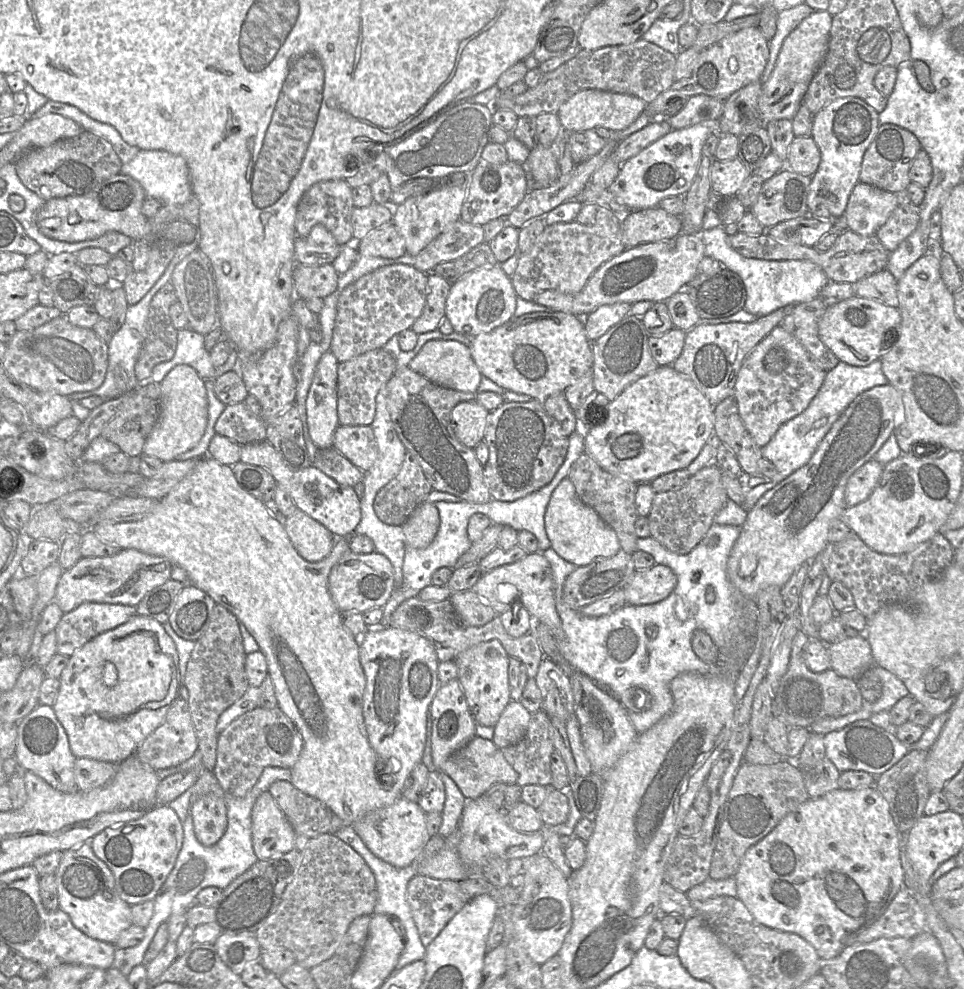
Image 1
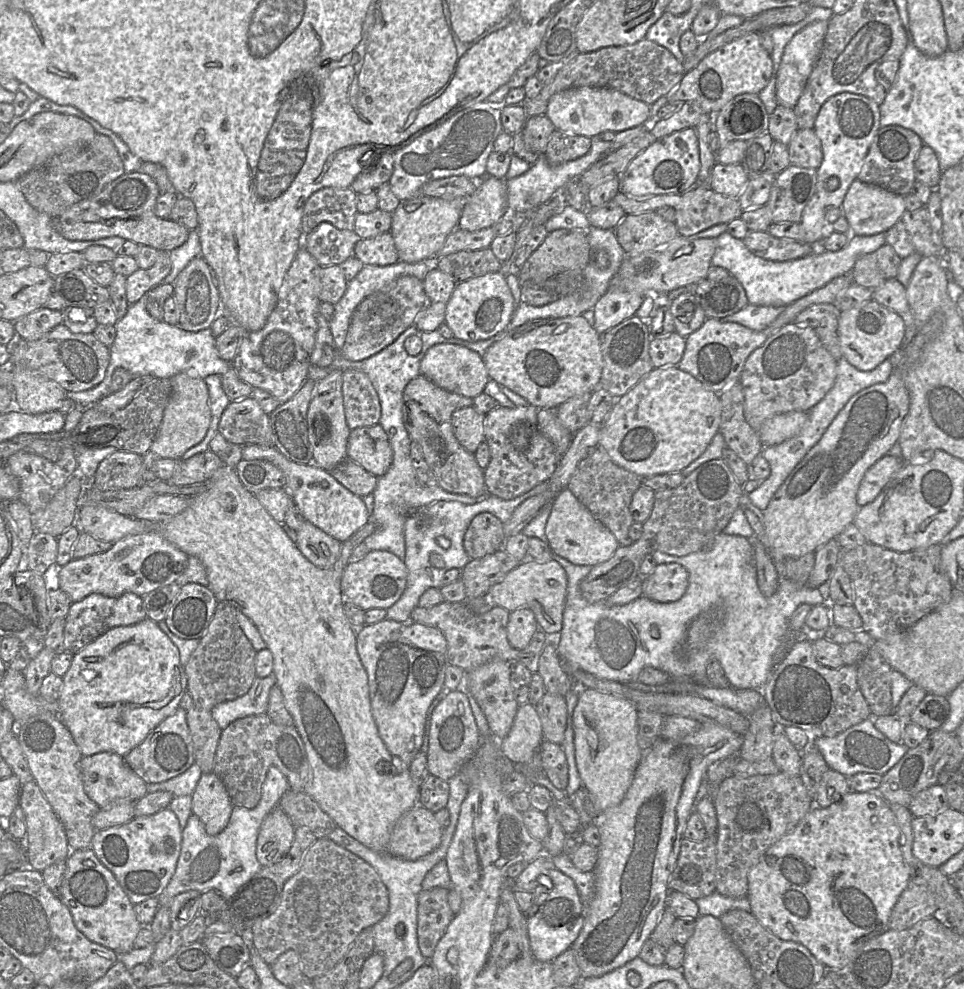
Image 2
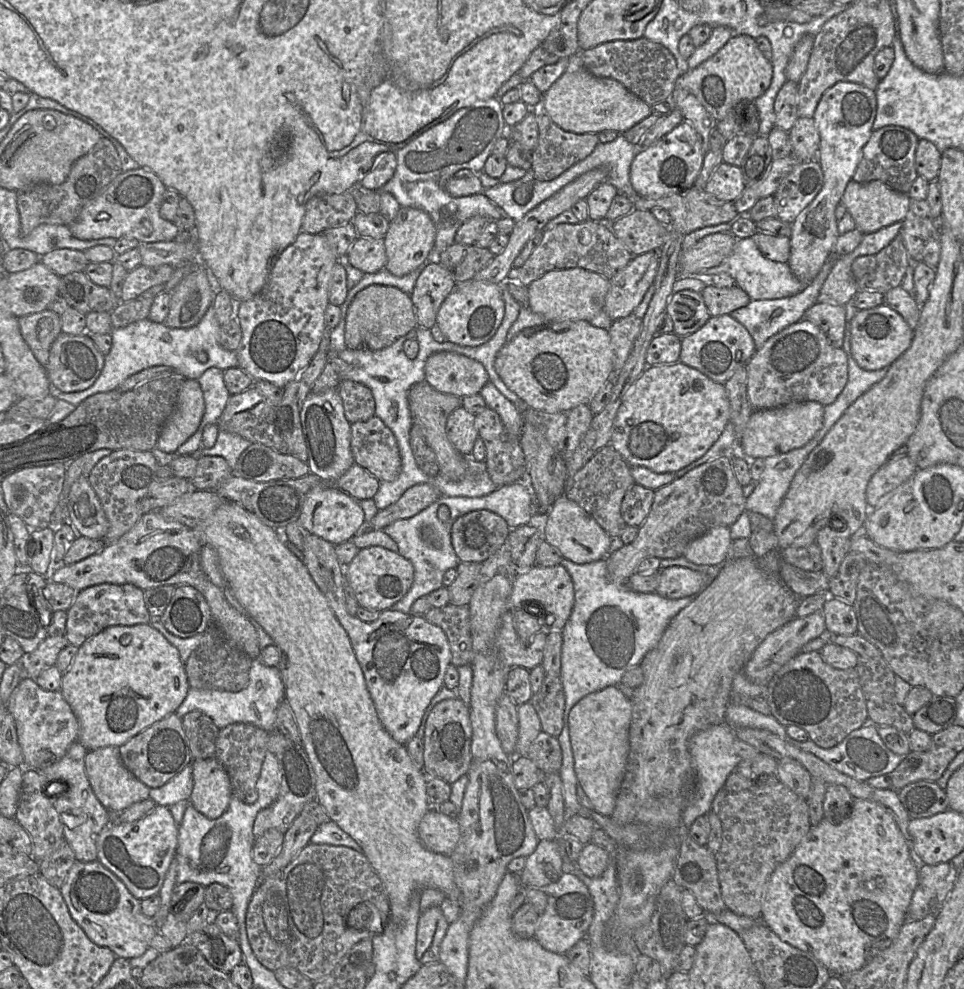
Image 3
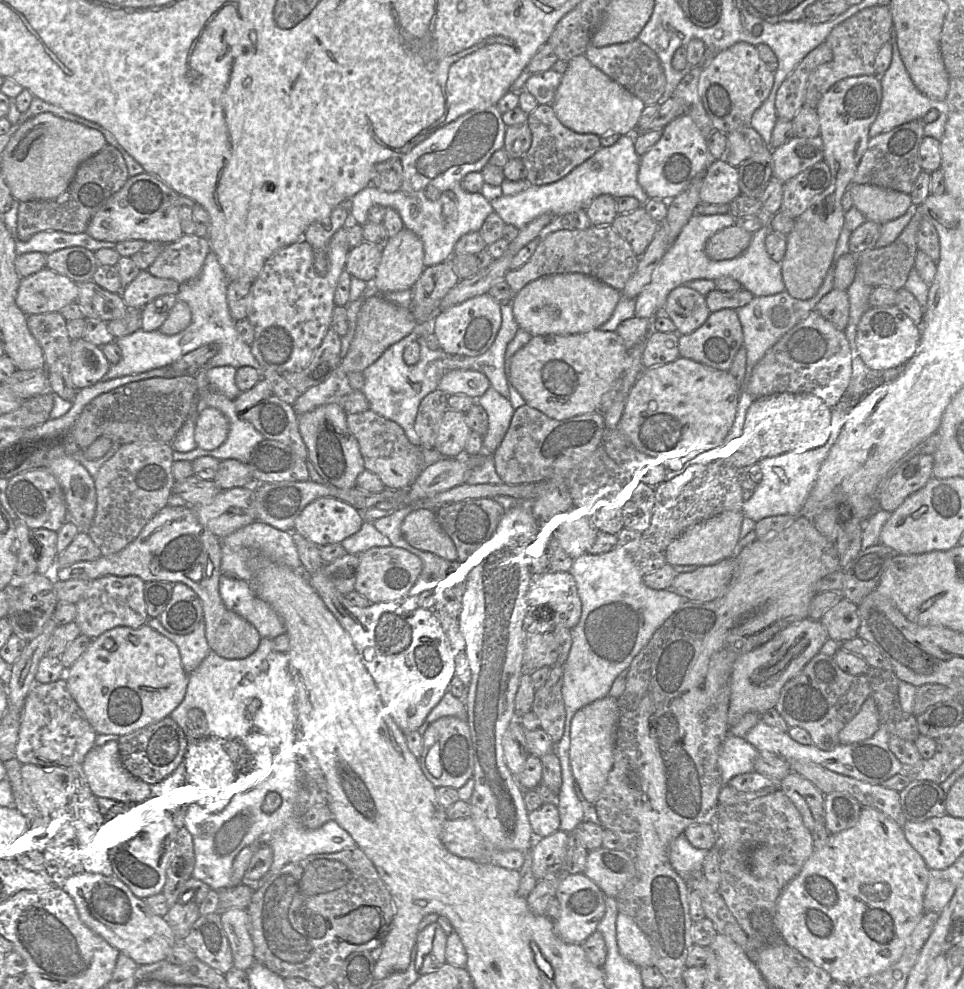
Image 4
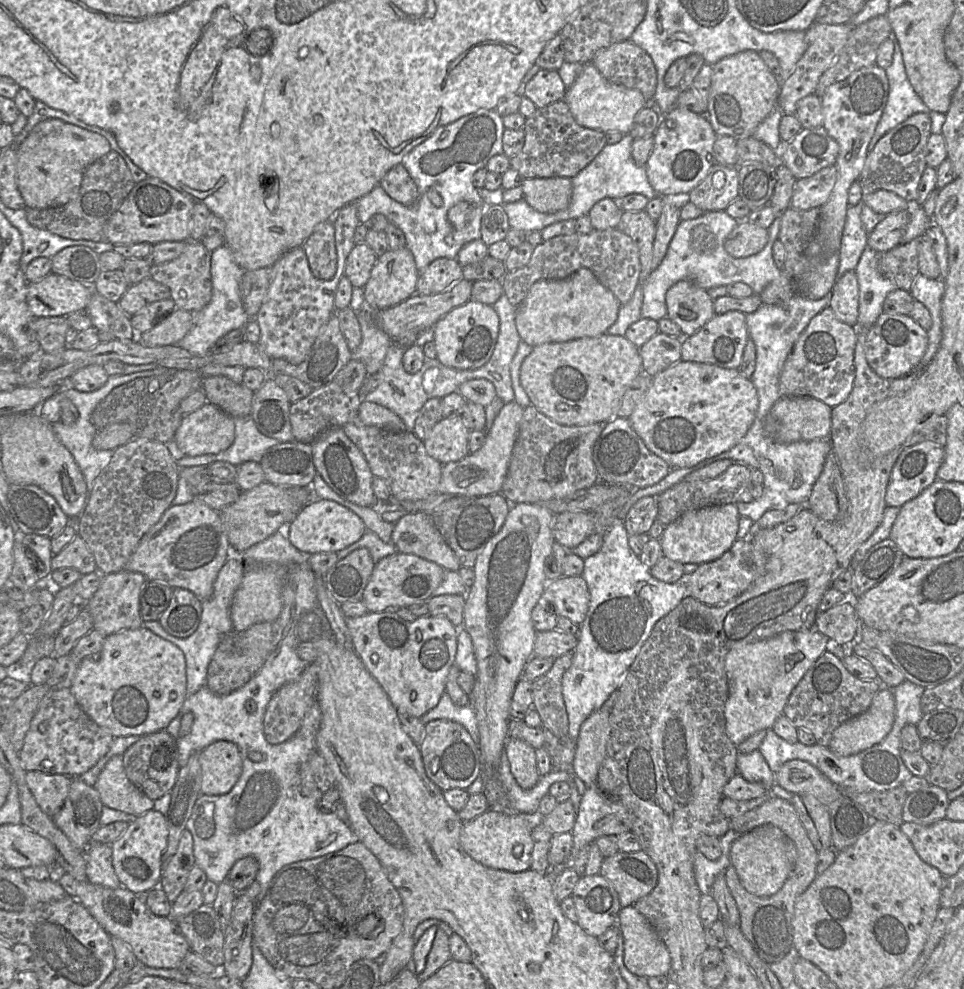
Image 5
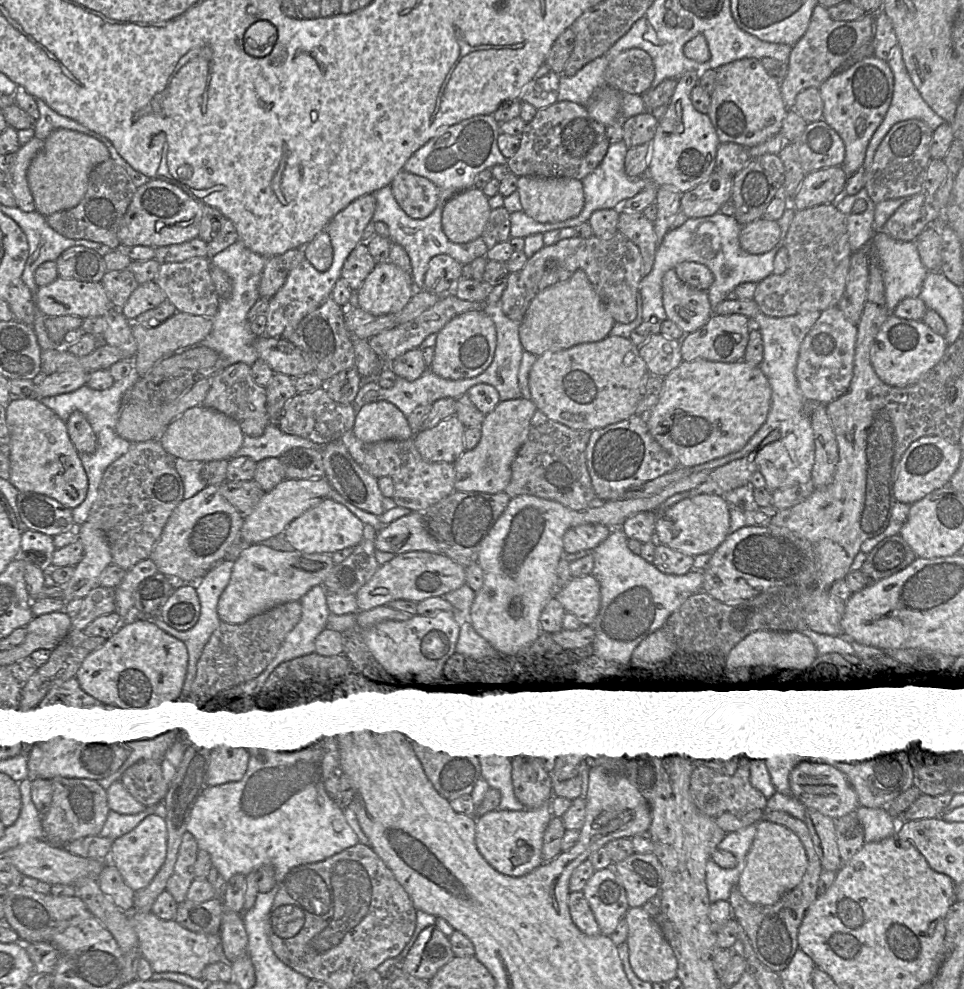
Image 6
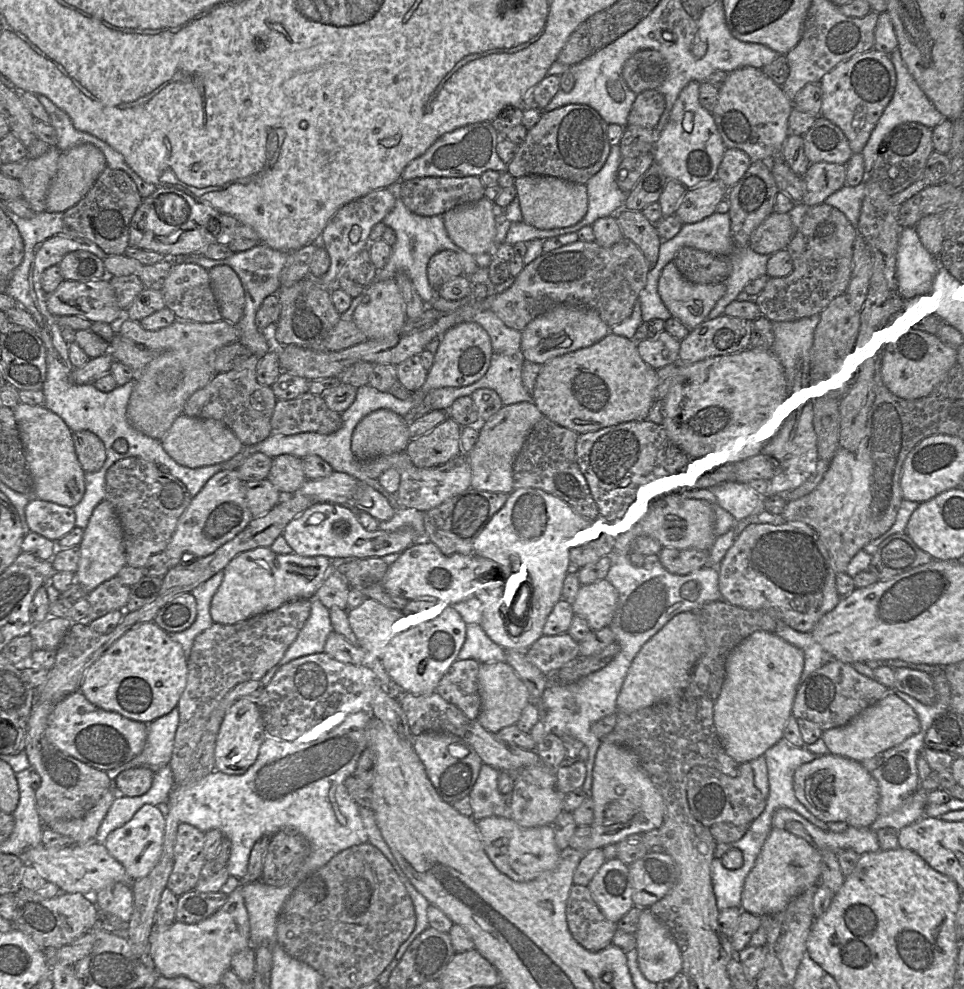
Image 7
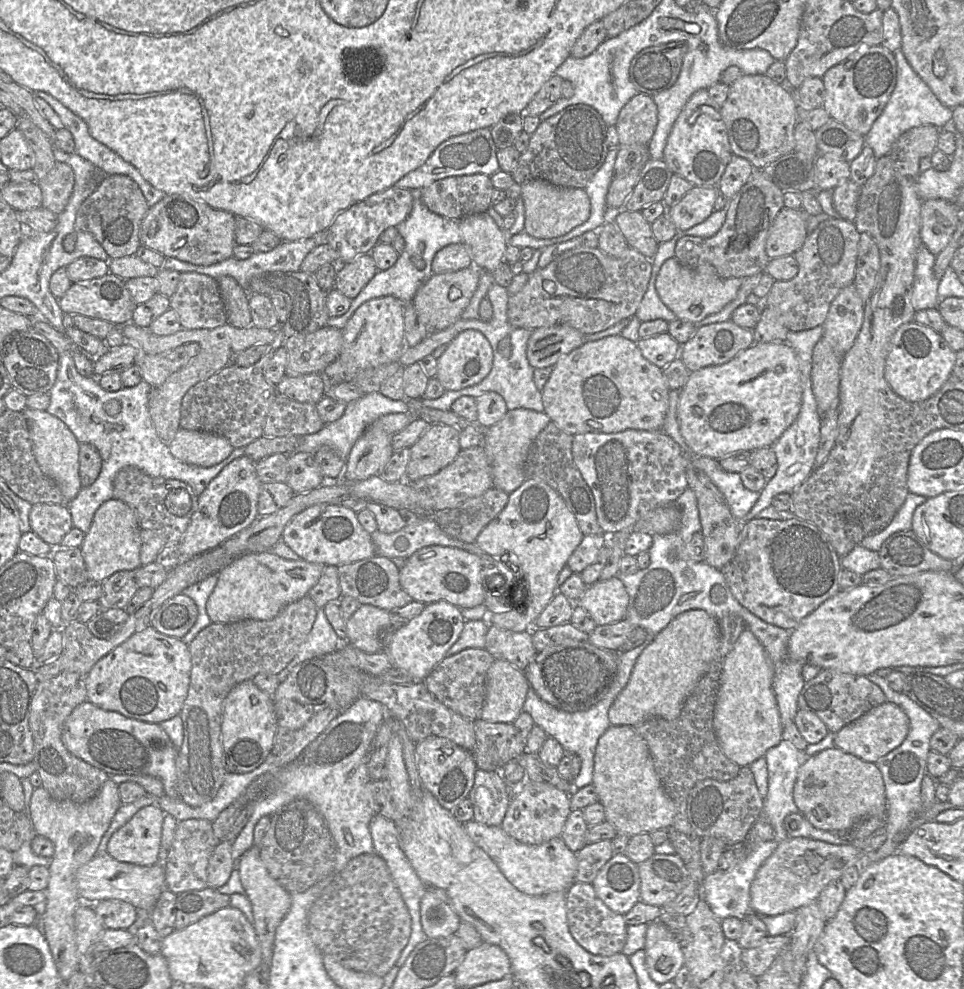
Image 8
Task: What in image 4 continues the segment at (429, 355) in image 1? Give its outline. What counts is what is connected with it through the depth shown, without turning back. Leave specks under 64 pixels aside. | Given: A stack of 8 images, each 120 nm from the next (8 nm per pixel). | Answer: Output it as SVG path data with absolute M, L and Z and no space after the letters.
M457 369L443 375L438 390L447 395L466 395L477 400L490 386L489 379L483 373Z

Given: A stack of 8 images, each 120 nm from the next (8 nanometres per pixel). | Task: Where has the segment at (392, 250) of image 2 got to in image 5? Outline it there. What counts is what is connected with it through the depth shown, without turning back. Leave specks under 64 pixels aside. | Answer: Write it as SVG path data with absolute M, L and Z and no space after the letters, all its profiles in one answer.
M366 243L354 245L347 257L344 273L353 287L365 286L377 259L376 253Z

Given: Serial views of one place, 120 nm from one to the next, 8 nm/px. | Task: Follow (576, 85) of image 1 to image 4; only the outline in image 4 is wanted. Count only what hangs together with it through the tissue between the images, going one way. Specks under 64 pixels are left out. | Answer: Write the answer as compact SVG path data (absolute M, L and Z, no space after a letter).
M637 39L604 47L588 46L586 58L612 80L623 86L645 105L660 101L666 85L666 77L657 54Z

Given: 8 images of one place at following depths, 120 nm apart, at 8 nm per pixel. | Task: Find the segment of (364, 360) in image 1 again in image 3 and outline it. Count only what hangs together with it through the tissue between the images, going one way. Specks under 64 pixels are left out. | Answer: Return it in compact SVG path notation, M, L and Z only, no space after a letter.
M342 380L337 390L343 402L345 418L350 424L366 421L375 415L375 401L367 386Z

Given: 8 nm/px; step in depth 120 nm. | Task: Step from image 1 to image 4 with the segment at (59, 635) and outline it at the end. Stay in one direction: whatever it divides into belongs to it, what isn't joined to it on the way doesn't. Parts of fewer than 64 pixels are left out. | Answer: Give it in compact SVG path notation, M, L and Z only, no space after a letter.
M104 576L89 581L88 589L75 604L77 624L81 635L91 639L116 627L138 629L150 619L144 599L145 582L137 576Z

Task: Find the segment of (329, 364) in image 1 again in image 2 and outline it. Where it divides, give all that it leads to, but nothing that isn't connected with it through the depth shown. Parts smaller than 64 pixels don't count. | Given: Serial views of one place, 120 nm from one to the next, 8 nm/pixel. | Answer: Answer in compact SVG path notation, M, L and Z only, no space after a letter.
M331 370L316 383L307 413L308 439L312 447L313 464L330 471L347 457L347 441L350 429L346 423L343 396L342 372Z

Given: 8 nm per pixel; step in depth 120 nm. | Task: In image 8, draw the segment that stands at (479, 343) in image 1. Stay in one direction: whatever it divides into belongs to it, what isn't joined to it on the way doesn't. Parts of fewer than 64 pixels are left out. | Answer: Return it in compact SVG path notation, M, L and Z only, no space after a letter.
M621 335L607 336L582 346L562 356L541 390L544 412L564 432L577 435L588 432L618 433L628 429L662 430L668 409L670 388L663 369L642 355L637 342Z

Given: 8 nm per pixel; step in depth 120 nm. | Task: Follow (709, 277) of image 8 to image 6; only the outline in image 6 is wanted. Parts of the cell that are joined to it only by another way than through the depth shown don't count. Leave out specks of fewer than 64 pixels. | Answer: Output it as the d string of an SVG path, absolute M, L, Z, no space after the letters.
M674 268L664 274L662 290L668 319L685 334L701 328L713 315L707 291L694 289L682 282Z

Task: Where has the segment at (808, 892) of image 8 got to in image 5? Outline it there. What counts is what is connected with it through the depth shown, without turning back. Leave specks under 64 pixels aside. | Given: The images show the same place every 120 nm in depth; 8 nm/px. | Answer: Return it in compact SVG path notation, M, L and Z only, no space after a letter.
M767 824L740 835L731 845L730 862L743 887L750 893L769 897L777 893L794 869L797 851L794 843L778 827Z

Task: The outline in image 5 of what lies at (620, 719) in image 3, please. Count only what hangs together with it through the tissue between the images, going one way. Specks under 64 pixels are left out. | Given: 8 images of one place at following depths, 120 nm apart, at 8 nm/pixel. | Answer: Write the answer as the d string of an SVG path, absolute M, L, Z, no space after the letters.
M601 707L591 713L580 727L572 770L585 783L586 789L597 785L610 734L610 712Z

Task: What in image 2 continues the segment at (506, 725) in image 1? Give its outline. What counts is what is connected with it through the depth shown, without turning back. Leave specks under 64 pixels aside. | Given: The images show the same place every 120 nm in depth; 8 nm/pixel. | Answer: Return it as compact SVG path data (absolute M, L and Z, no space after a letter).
M536 705L518 707L508 735L499 740L498 748L514 764L528 762L543 741L543 730Z

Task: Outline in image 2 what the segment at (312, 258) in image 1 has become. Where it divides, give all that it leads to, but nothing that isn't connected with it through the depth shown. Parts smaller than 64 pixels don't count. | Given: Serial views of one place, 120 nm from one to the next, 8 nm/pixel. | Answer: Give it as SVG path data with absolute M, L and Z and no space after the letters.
M329 222L320 223L304 236L303 246L321 267L340 265L354 256L354 248L361 238L354 230L341 230Z

